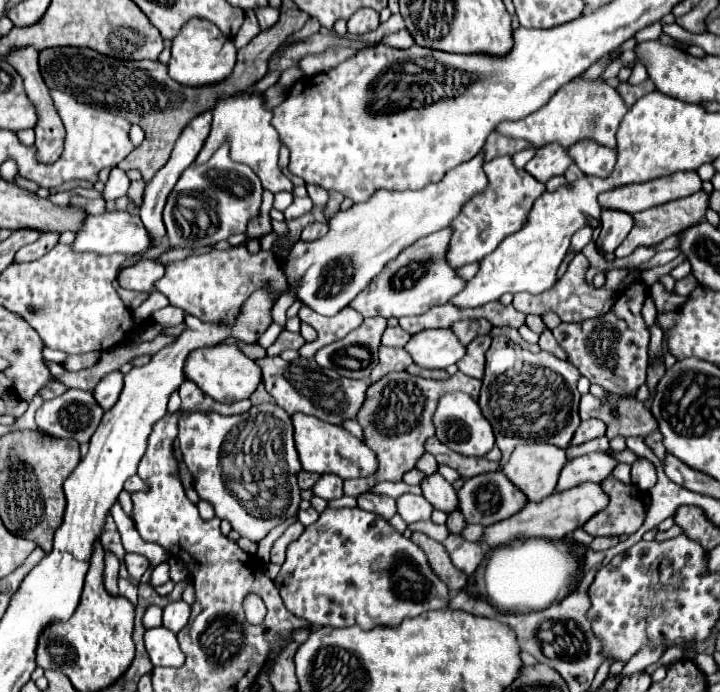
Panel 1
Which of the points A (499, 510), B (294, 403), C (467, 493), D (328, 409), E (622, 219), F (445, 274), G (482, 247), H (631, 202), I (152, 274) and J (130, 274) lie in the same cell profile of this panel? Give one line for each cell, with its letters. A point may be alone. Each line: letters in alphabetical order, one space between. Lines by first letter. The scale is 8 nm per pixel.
A C
B D
E
F
G
H
I J

